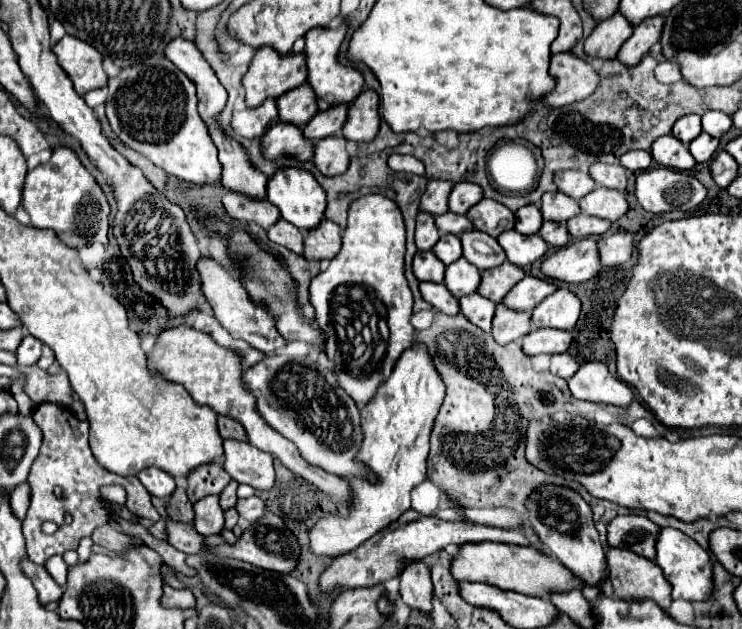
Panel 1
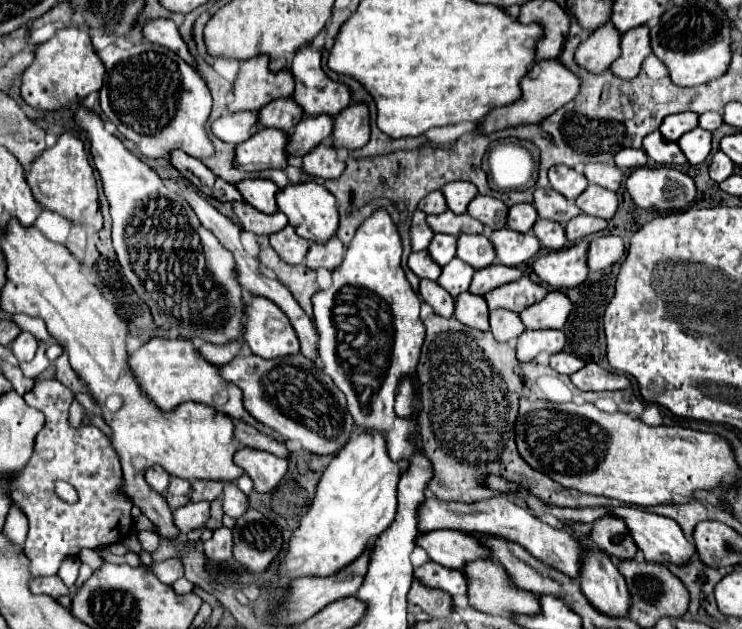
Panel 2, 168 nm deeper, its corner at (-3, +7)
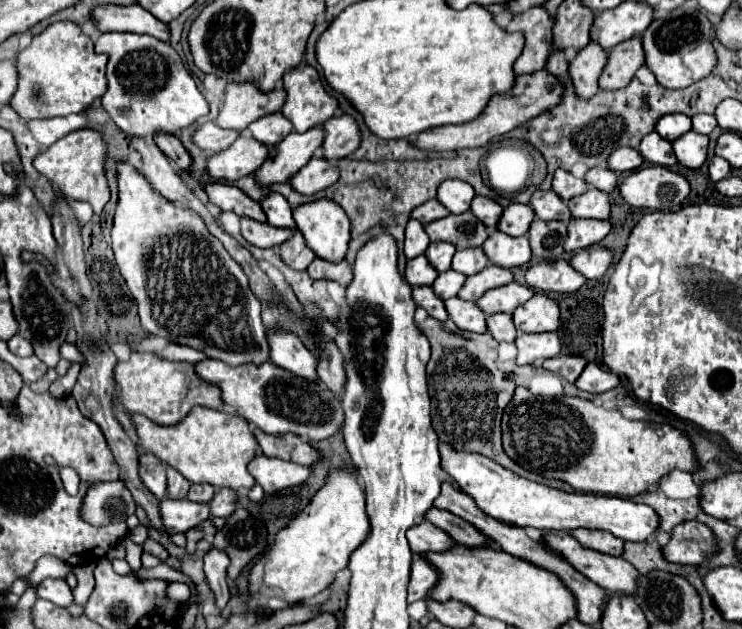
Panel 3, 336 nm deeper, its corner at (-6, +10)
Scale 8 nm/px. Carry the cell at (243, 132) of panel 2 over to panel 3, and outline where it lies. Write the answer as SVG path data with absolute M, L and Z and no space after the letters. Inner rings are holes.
M205 122L203 126L197 128L193 142L207 154L215 154L229 148L239 136L241 134L237 134L237 130L221 130L215 122Z

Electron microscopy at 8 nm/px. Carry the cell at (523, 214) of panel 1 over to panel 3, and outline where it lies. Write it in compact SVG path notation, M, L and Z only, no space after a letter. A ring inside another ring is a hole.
M511 204L503 210L503 216L501 216L497 228L509 236L523 236L523 234L527 234L533 218L535 218L535 214L533 214L531 206Z

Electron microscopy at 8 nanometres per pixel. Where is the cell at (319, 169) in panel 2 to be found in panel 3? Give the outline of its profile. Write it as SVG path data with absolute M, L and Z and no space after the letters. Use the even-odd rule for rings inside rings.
M313 156L293 178L291 178L291 186L305 196L313 196L315 192L331 186L333 182L337 182L339 178L339 170L333 162L325 162L325 158L321 156Z

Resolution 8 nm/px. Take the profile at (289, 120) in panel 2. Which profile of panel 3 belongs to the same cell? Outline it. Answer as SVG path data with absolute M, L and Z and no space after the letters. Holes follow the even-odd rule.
M277 112L277 114L267 114L265 118L253 122L253 126L249 126L249 132L253 134L255 140L267 146L275 146L287 134L293 132L293 126L289 126L289 118L281 118L281 112Z

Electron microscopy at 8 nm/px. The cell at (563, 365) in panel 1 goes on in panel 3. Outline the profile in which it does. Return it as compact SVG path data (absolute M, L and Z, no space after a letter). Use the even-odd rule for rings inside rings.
M573 354L553 356L553 358L547 358L547 360L543 362L543 368L545 368L545 370L557 372L557 374L561 374L563 378L567 378L569 382L575 382L575 380L579 378L579 374L583 372L585 366L587 366L587 360L581 358L581 356L573 356Z

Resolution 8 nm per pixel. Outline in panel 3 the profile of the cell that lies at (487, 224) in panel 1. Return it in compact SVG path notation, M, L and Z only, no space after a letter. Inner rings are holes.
M475 196L473 202L471 202L471 212L473 212L489 230L493 230L493 228L497 226L497 222L499 222L501 214L503 214L503 208L501 208L495 200L491 200L491 198L487 198L487 196Z

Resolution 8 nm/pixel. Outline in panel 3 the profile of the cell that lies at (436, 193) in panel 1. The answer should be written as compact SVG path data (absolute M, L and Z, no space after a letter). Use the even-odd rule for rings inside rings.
M433 198L433 200L429 200L429 202L425 202L425 204L421 204L421 206L417 206L415 210L413 210L413 218L417 218L421 224L427 224L427 222L433 222L433 220L439 220L439 218L445 218L449 214L449 210L437 200L437 198Z

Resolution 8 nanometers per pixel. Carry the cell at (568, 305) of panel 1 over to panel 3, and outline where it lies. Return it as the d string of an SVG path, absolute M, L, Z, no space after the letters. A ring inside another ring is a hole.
M537 292L513 312L513 320L519 332L553 332L559 328L559 314L557 300Z

